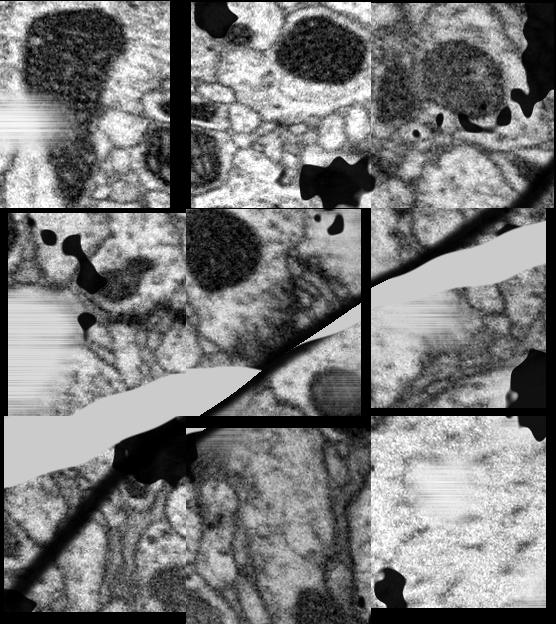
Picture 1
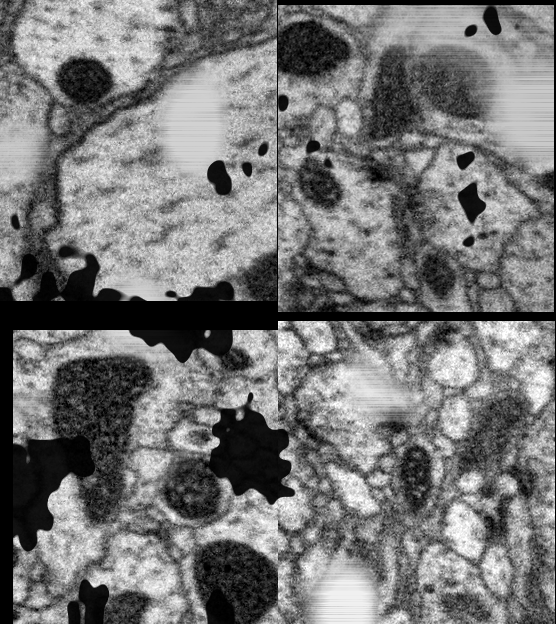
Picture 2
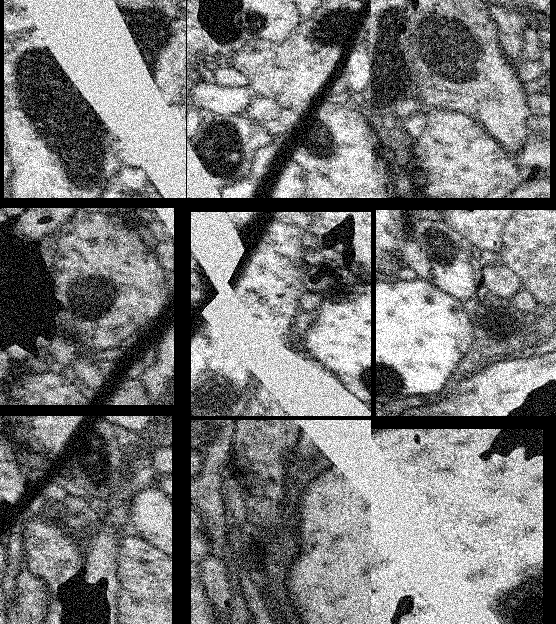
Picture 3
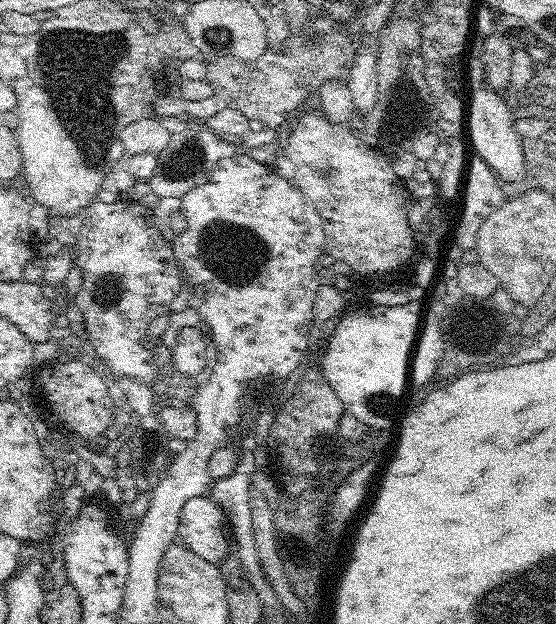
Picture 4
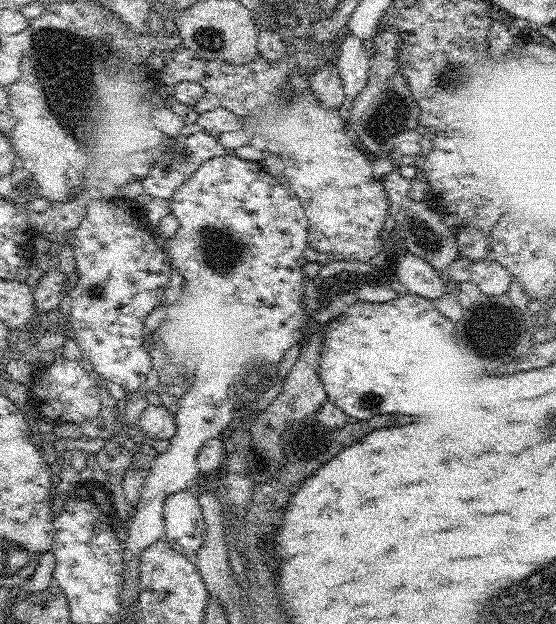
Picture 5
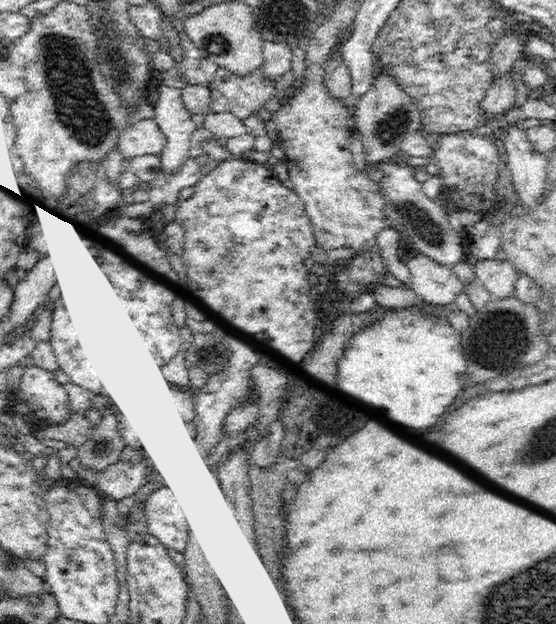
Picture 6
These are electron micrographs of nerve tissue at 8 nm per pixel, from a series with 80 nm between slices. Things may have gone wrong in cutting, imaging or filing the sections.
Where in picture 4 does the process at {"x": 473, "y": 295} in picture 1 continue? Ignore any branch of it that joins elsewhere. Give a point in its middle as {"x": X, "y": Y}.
{"x": 476, "y": 280}

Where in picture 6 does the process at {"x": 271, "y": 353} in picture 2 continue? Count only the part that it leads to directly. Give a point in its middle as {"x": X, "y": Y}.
{"x": 225, "y": 33}

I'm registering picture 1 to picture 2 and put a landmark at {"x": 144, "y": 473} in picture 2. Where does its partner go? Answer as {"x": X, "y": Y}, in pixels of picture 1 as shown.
{"x": 118, "y": 138}

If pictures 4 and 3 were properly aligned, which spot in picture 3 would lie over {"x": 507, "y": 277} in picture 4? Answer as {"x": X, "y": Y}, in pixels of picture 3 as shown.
{"x": 527, "y": 270}

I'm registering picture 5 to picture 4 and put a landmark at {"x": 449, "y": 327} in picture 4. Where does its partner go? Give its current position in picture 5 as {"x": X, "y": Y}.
{"x": 466, "y": 331}

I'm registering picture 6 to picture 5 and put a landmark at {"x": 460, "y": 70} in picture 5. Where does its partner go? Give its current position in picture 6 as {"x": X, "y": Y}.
{"x": 468, "y": 71}

